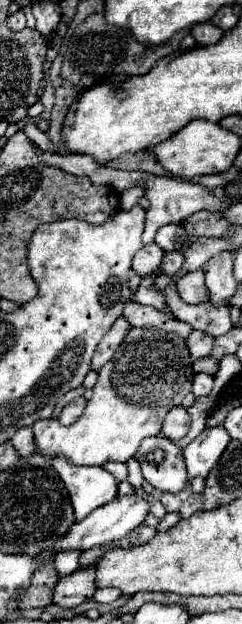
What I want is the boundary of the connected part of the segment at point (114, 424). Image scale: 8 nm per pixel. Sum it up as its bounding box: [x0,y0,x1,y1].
[33,327,195,465]

